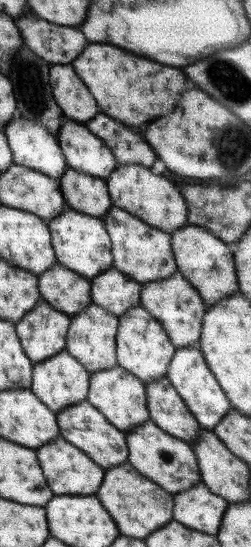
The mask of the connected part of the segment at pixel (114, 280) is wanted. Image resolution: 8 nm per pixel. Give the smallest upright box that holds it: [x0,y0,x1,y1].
[90,267,142,317]

